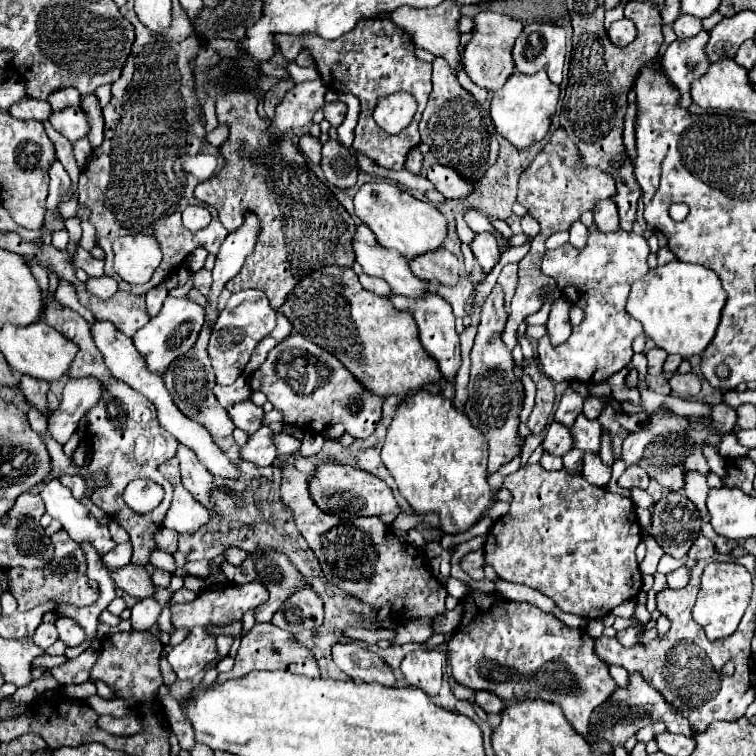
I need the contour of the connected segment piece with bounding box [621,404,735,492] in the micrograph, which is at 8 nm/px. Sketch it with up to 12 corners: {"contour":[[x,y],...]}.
{"contour":[[711,406],[705,430],[685,416],[655,412],[623,440],[623,462],[663,488],[709,474],[701,446],[719,446],[735,408]]}

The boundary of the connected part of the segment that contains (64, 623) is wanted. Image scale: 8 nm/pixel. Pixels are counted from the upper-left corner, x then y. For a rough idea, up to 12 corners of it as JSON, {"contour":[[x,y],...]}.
{"contour":[[61,618],[55,626],[65,646],[79,646],[85,630],[73,618]]}

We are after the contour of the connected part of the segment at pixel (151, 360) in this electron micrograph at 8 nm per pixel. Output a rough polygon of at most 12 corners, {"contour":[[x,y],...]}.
{"contour":[[167,296],[133,344],[163,374],[203,326],[203,308]]}

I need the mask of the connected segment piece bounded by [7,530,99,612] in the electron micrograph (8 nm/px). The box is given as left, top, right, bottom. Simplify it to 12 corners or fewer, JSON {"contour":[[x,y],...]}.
{"contour":[[65,530],[53,570],[7,570],[21,612],[53,600],[91,606],[87,562]]}

